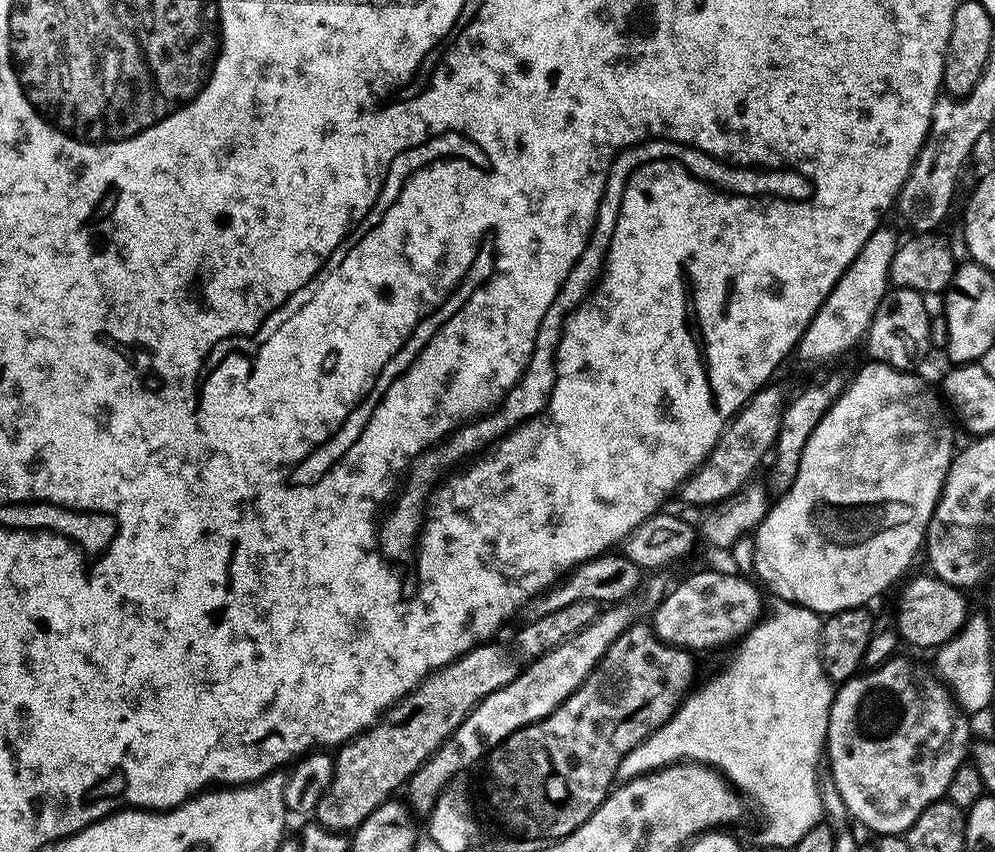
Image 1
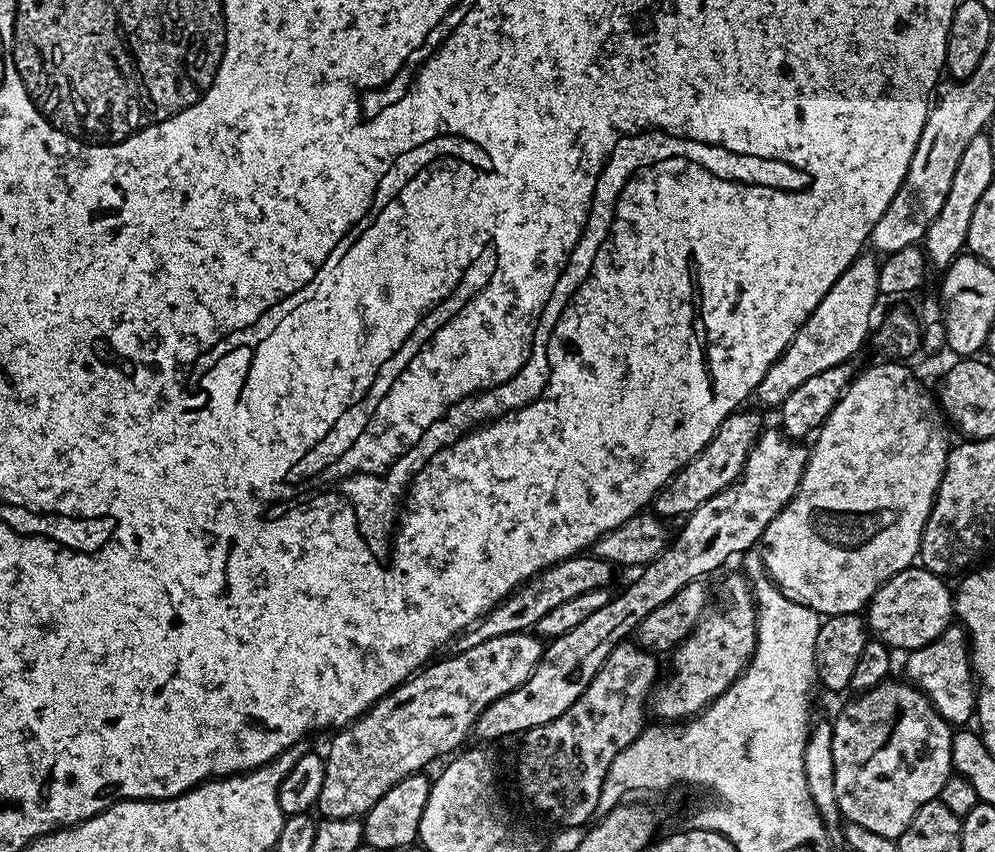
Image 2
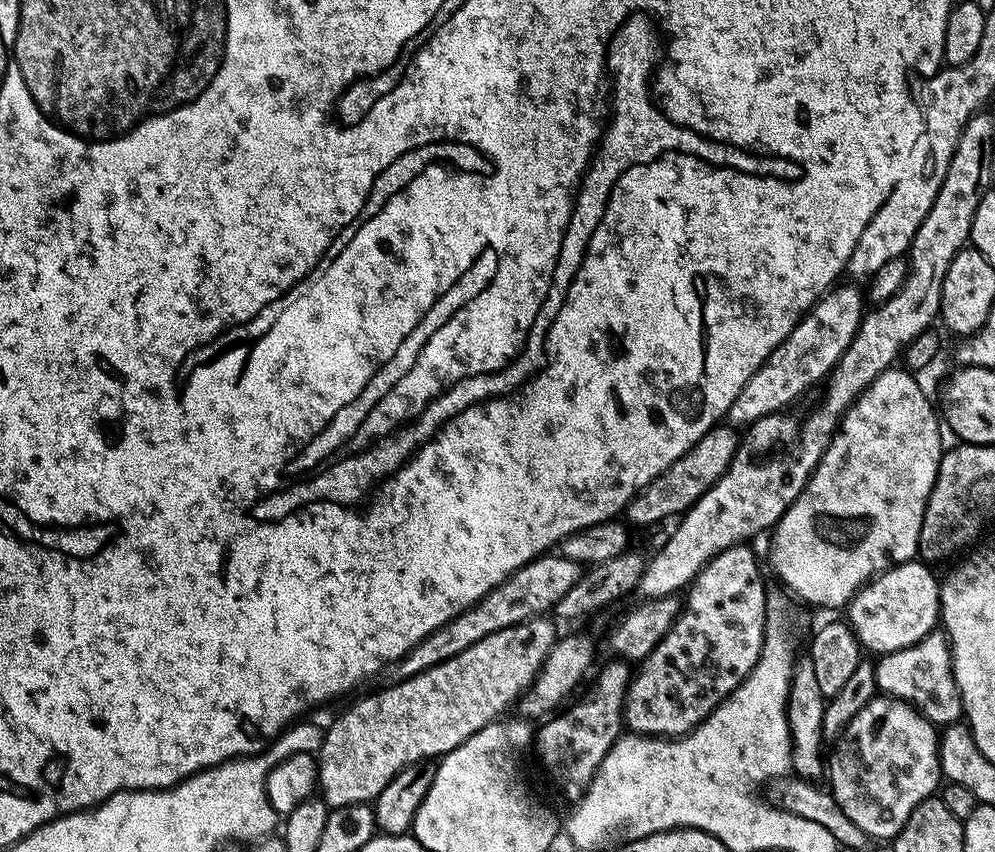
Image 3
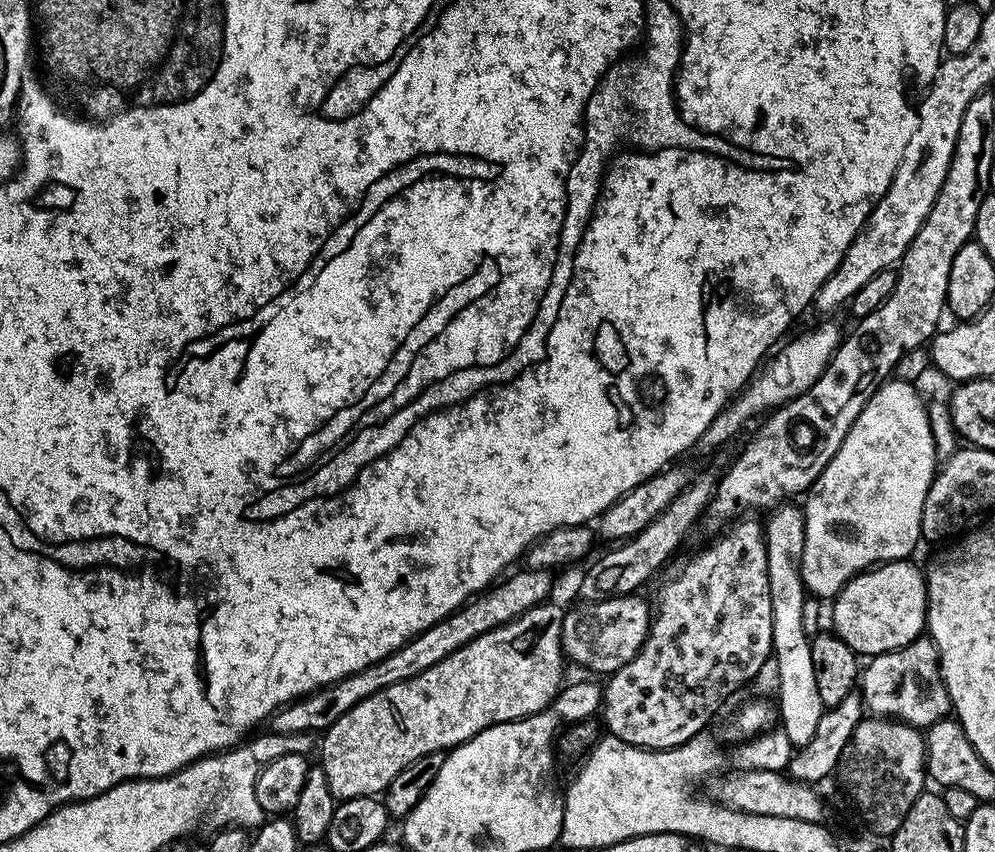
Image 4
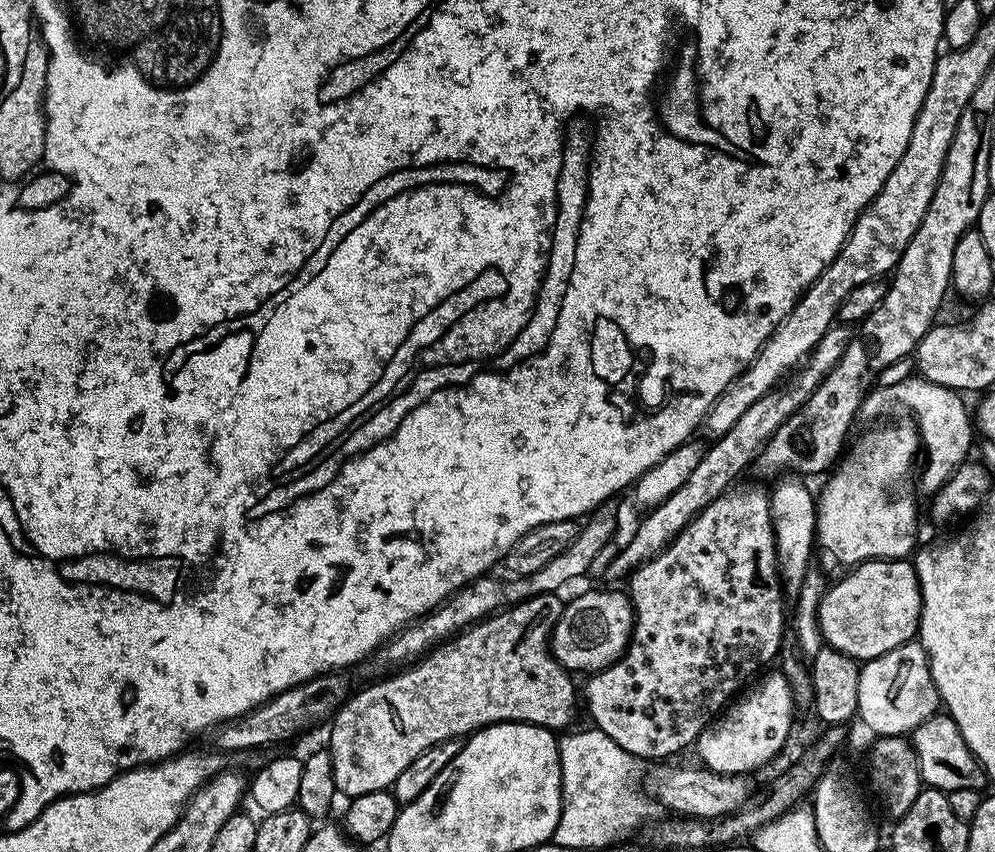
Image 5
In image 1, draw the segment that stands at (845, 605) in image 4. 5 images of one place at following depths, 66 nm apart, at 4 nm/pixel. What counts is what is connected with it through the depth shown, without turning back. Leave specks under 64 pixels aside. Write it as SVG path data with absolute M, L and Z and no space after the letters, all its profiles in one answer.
M931 574L912 580L904 588L900 601L896 604L896 621L894 627L899 639L916 648L935 650L946 643L970 615L968 604L964 601L965 593L961 589L937 580Z

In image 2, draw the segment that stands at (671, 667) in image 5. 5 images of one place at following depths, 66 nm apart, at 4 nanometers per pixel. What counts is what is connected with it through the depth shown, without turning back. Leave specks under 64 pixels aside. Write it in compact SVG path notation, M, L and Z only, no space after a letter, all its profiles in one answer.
M742 574L728 576L720 584L720 605L705 612L704 617L694 626L694 630L671 653L672 673L657 683L650 697L650 712L664 722L683 722L695 718L708 705L730 687L744 673L744 667L756 649L756 602L752 598L752 586Z

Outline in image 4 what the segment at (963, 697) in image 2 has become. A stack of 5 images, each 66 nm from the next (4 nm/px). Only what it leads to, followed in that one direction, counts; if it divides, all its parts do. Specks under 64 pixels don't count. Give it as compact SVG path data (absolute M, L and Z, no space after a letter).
M921 638L904 648L871 657L862 672L862 695L869 713L893 718L921 730L947 719L953 709L940 673L940 650L931 638Z

